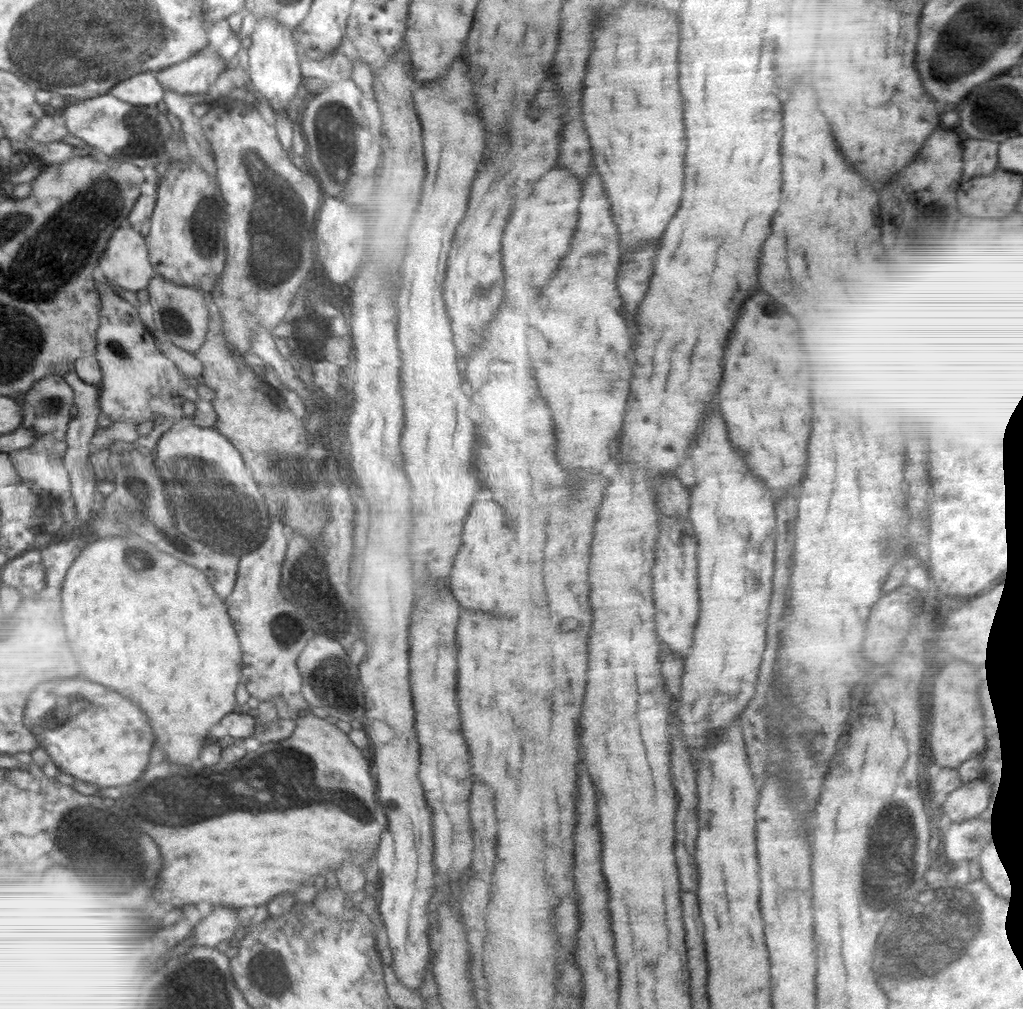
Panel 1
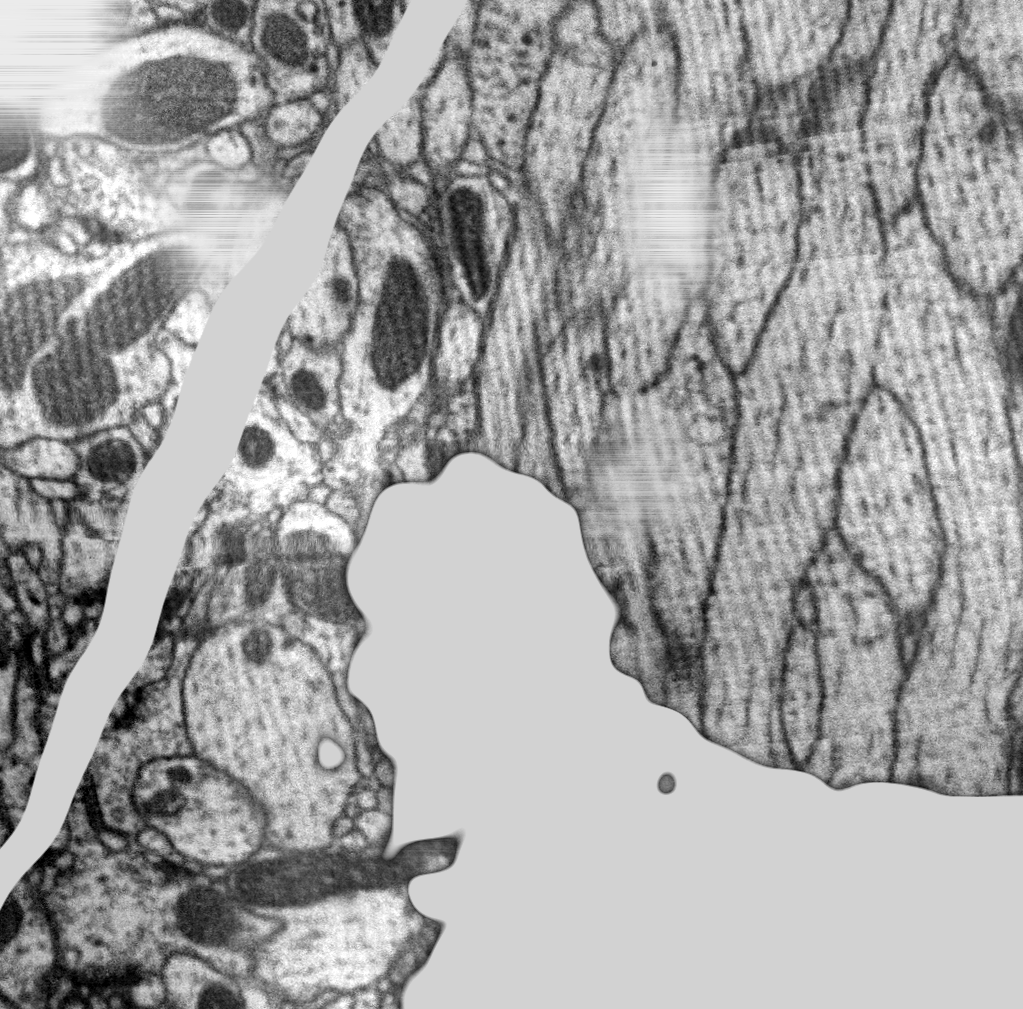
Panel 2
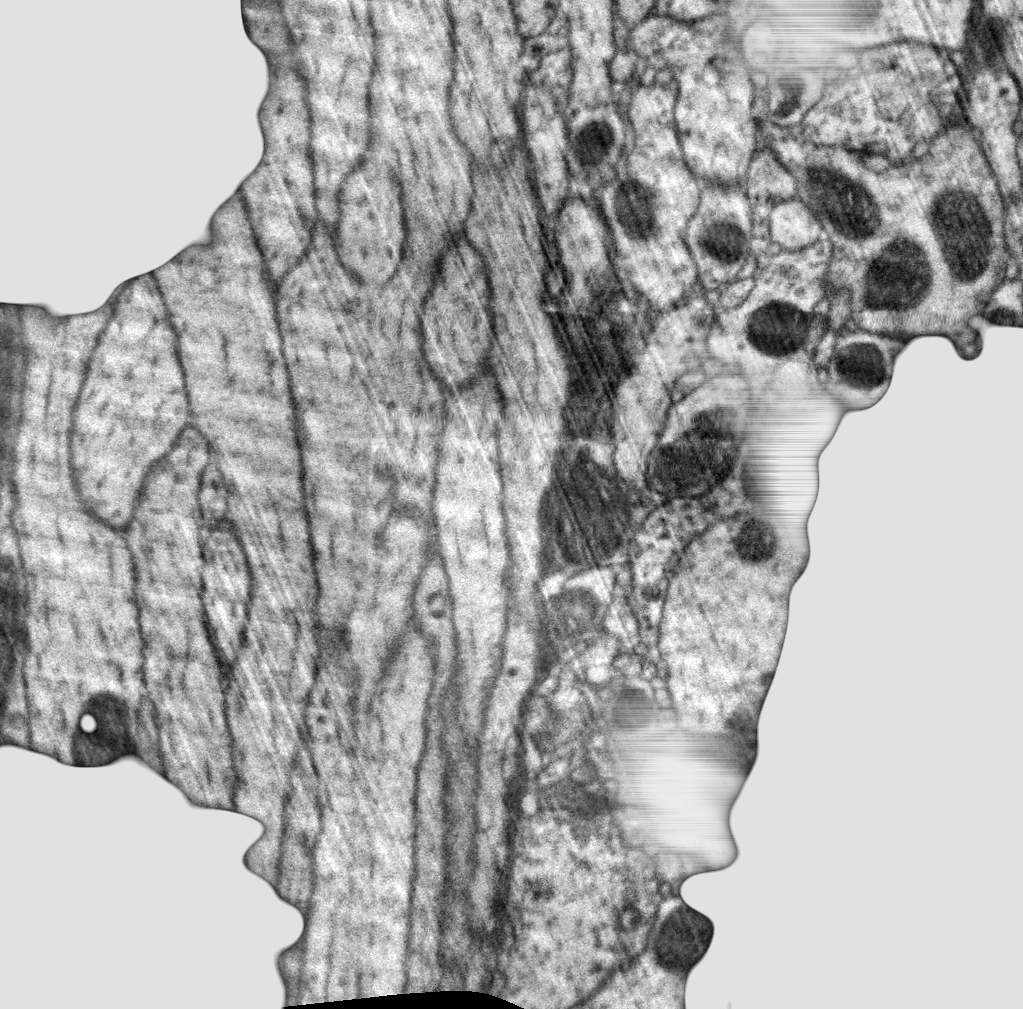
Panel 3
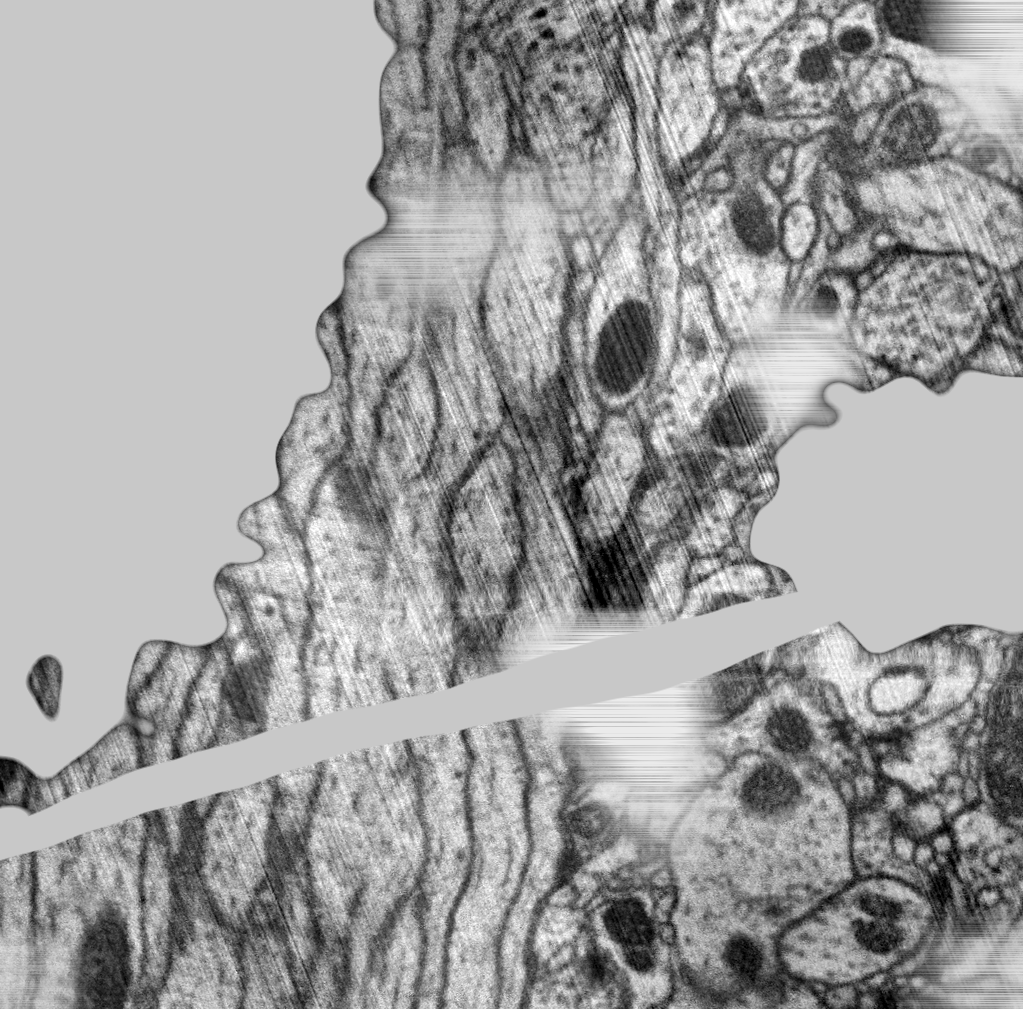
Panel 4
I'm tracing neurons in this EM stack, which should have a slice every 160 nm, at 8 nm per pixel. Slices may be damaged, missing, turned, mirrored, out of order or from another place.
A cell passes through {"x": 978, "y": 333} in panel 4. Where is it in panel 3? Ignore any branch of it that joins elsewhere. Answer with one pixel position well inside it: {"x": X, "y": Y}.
{"x": 883, "y": 105}

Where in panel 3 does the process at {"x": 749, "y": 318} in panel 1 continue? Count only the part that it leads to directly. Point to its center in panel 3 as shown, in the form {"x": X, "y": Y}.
{"x": 130, "y": 405}

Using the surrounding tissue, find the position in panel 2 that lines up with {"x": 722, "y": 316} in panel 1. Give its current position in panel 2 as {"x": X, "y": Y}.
{"x": 836, "y": 389}

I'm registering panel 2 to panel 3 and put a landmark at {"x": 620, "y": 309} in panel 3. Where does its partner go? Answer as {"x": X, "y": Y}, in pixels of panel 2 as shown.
{"x": 405, "y": 437}

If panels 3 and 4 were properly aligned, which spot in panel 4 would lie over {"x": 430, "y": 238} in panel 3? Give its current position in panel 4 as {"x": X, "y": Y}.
{"x": 459, "y": 421}

